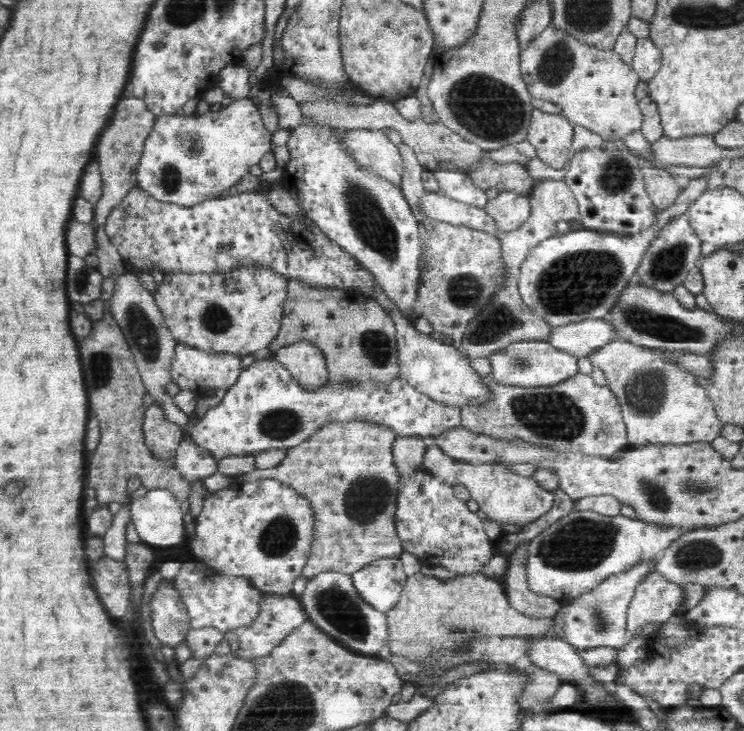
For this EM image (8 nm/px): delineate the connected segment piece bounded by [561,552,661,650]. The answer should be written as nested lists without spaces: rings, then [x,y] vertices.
[[[661,552],[654,558],[638,560],[630,568],[607,576],[606,580],[598,583],[594,588],[563,603],[562,638],[579,650],[623,647],[629,639],[626,622],[630,600],[633,600],[638,584],[644,582],[656,570],[656,560],[660,560],[660,555]]]

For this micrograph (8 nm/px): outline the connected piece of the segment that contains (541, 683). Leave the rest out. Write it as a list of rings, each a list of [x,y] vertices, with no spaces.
[[[533,665],[528,666],[526,675],[529,676],[529,684],[520,696],[522,707],[529,710],[529,714],[548,715],[554,708],[546,702],[550,702],[550,698],[558,692],[562,680],[553,672]]]

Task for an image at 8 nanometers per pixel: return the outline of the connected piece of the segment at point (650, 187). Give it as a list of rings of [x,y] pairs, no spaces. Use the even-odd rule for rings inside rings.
[[[643,165],[642,175],[647,193],[660,211],[674,204],[674,201],[682,192],[676,183],[676,176],[670,175],[667,170]]]

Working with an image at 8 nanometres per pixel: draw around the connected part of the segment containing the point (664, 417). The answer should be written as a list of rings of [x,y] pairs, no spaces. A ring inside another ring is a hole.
[[[612,340],[588,354],[588,357],[592,366],[602,369],[607,388],[620,404],[621,416],[629,432],[629,447],[702,441],[711,444],[712,440],[720,437],[724,421],[719,420],[718,409],[707,388],[702,388],[697,376],[687,372],[682,364],[672,363],[663,350],[626,340]]]

